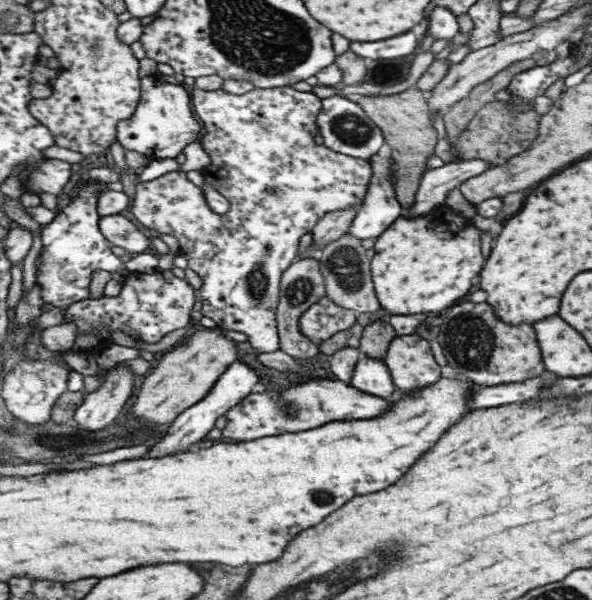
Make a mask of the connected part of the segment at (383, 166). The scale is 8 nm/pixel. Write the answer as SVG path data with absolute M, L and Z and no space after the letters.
M375 154L367 162L371 166L371 176L361 205L357 207L347 230L348 235L351 234L360 241L377 238L403 213L395 200L394 183L389 175L392 160Z

